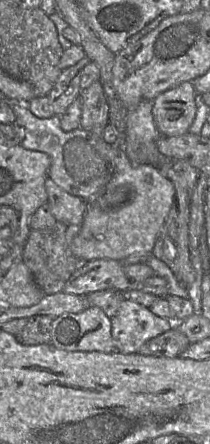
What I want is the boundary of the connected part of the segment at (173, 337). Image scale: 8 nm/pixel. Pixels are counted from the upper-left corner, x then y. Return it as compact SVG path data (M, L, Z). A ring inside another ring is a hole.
M174 328L146 341L137 354L153 357L175 358L190 345L187 336Z

